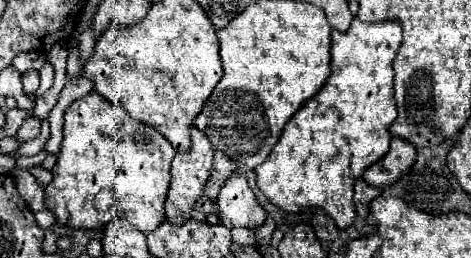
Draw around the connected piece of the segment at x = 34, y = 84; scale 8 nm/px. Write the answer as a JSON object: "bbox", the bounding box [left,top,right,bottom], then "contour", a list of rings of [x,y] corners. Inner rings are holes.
{"bbox":[21,69,39,95],"contour":[[[29,69],[29,71],[21,77],[21,81],[23,81],[23,91],[25,91],[27,95],[31,95],[31,93],[35,93],[35,91],[39,89],[39,73],[37,73],[35,69]]]}

